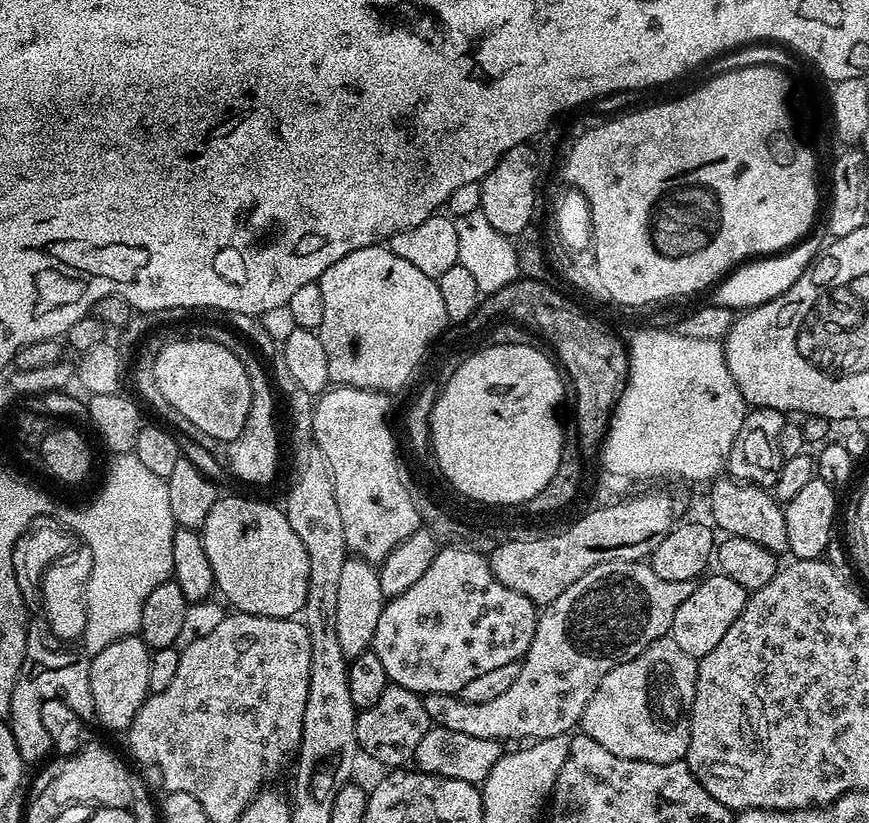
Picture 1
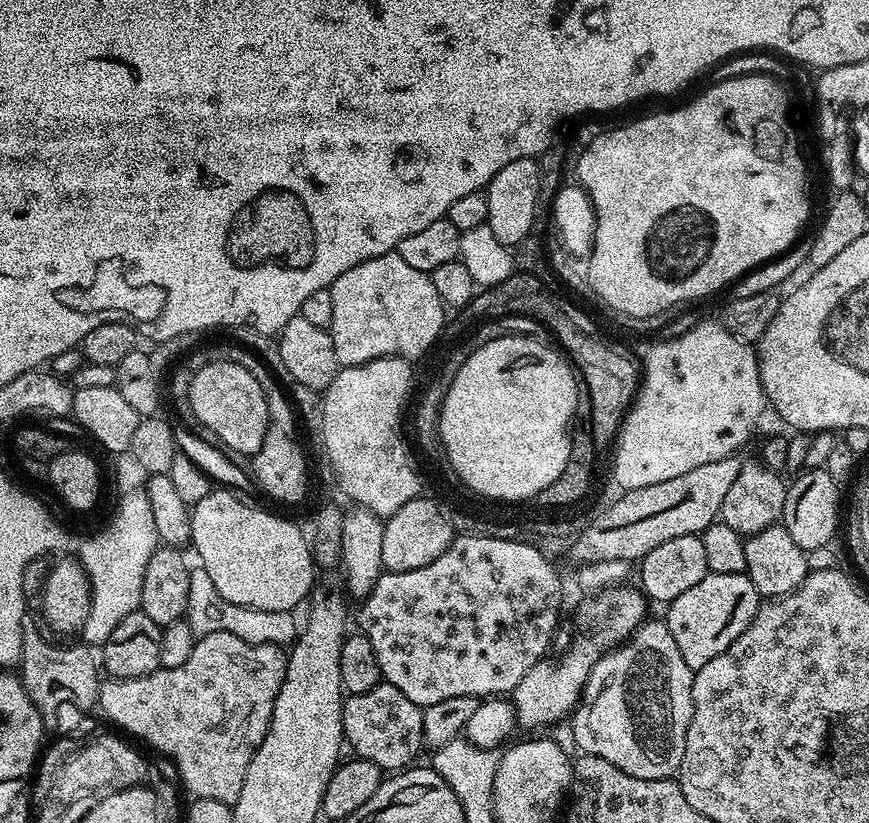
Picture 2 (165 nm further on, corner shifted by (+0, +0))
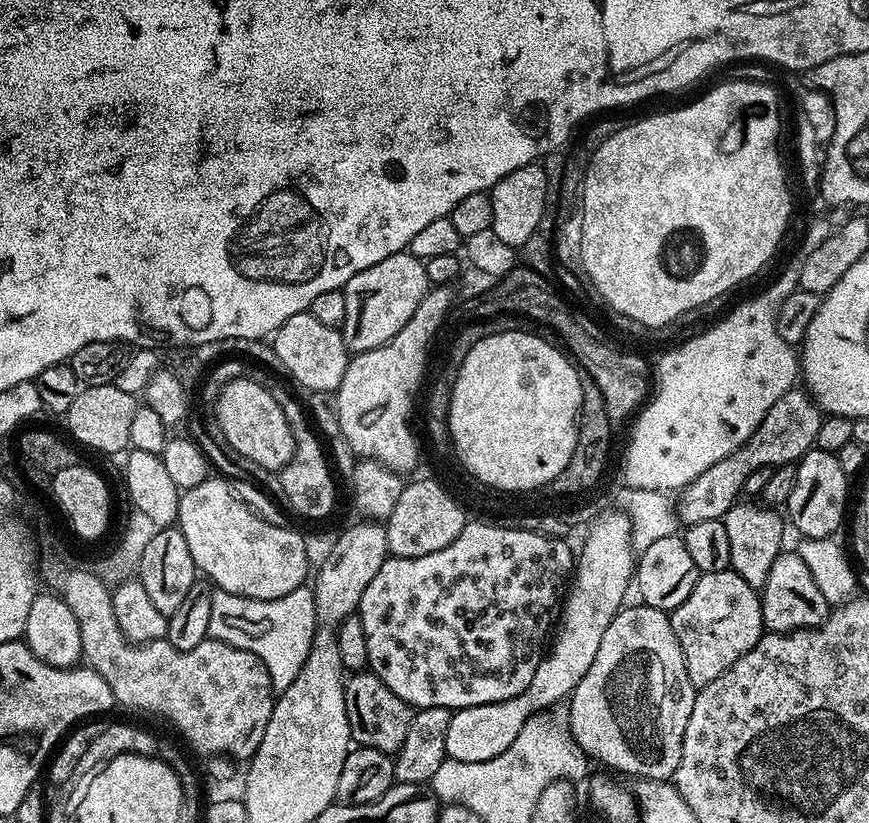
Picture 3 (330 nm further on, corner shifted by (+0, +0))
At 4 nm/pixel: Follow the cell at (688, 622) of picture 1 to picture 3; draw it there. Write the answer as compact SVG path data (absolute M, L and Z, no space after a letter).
M731 570L697 575L690 598L671 612L672 629L682 646L686 674L697 690L705 688L750 650L765 635L764 619L757 589Z

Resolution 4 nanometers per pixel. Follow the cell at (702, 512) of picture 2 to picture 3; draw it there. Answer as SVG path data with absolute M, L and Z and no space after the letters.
M793 386L766 410L766 418L746 438L746 442L738 450L734 450L722 462L714 462L710 470L702 470L692 484L687 484L678 496L679 523L687 526L694 522L710 522L719 520L737 503L744 492L744 483L754 470L759 468L779 468L782 464L799 461L801 456L811 452L818 438L818 426L822 419L820 407L808 395L803 387Z

